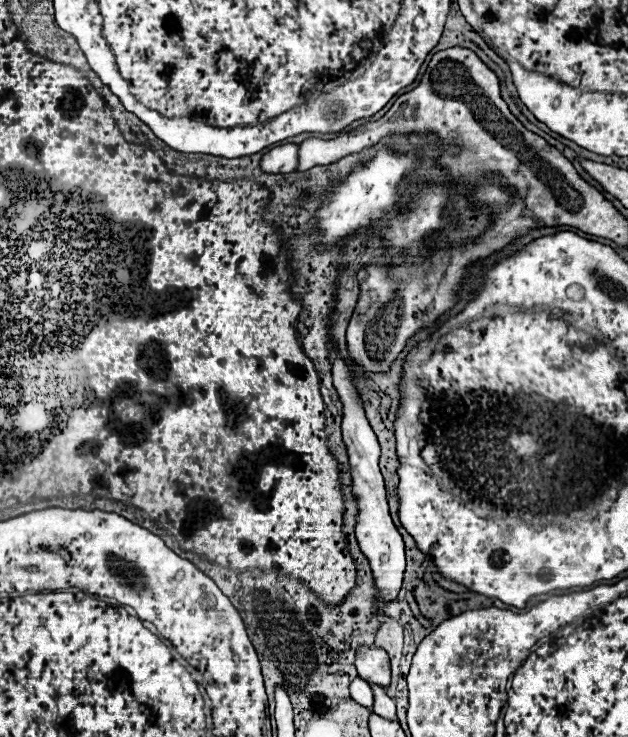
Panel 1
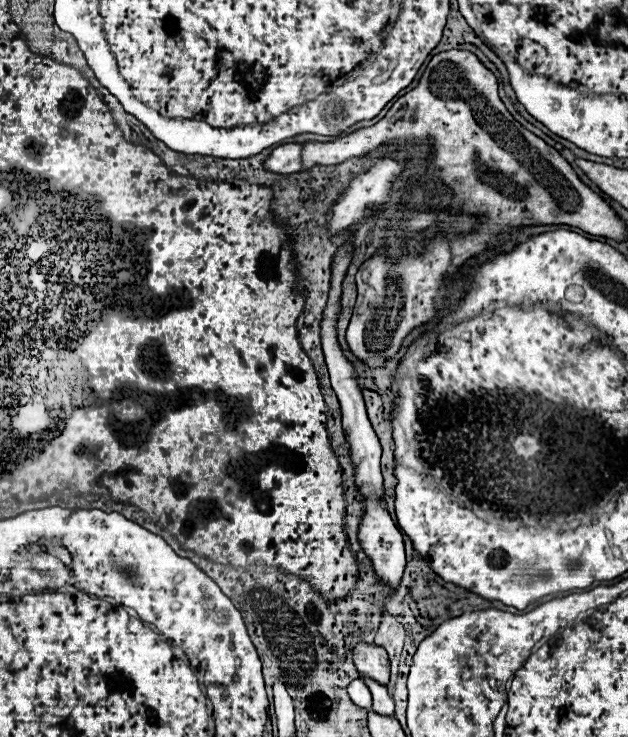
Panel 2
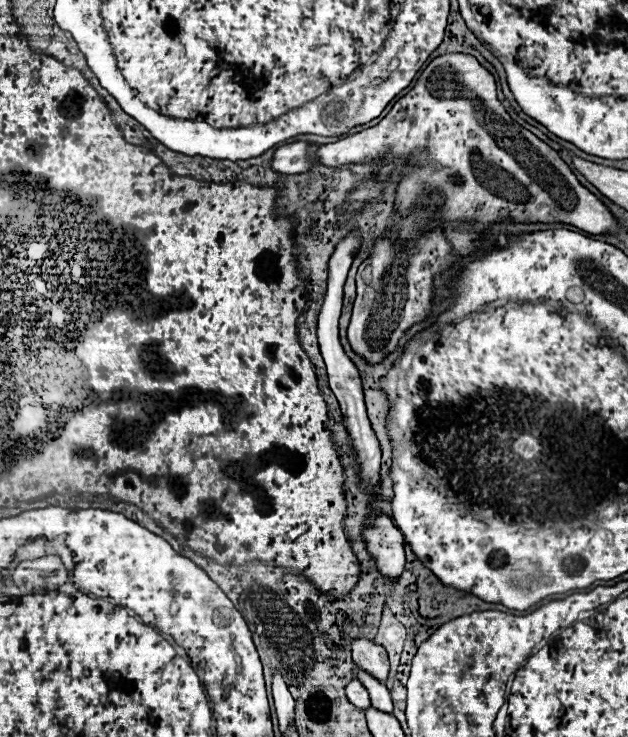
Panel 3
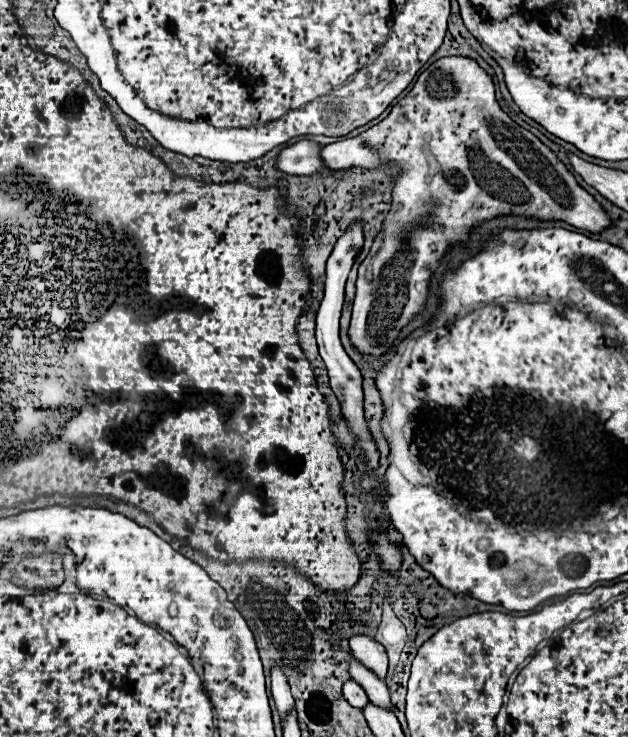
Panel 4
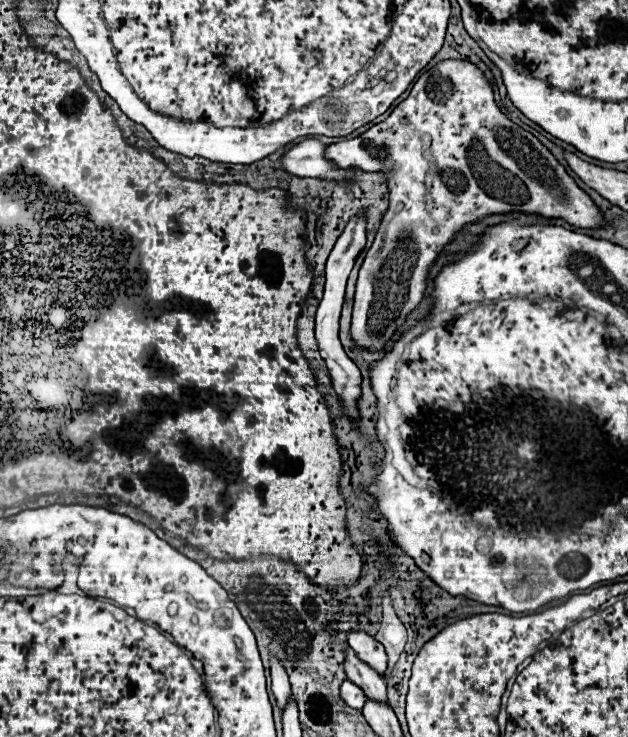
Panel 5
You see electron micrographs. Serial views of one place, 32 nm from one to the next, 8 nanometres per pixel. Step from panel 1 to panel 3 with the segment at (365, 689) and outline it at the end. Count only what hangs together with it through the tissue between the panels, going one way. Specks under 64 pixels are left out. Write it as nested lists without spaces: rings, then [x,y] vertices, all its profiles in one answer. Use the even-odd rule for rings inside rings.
[[[352,680],[348,686],[346,686],[346,696],[348,700],[358,706],[358,708],[368,708],[370,706],[370,694],[366,692],[366,688],[362,686],[360,680]]]

